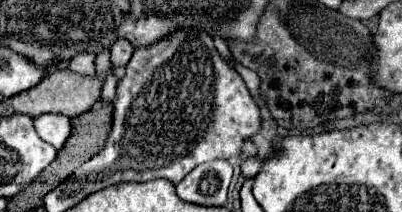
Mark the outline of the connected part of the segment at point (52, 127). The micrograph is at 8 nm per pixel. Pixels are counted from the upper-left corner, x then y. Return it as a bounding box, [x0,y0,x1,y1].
[35,113,71,149]

